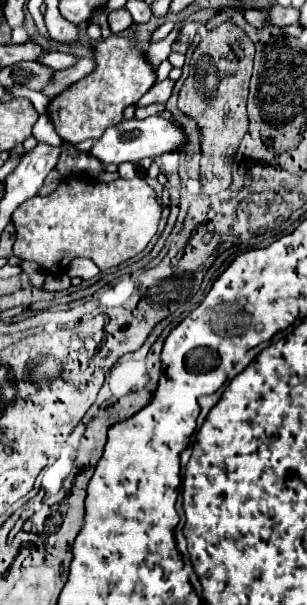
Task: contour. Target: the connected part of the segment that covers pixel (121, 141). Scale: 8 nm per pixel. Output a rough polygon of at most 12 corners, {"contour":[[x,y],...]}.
{"contour":[[162,116],[122,120],[90,154],[102,164],[140,162],[186,146]]}

